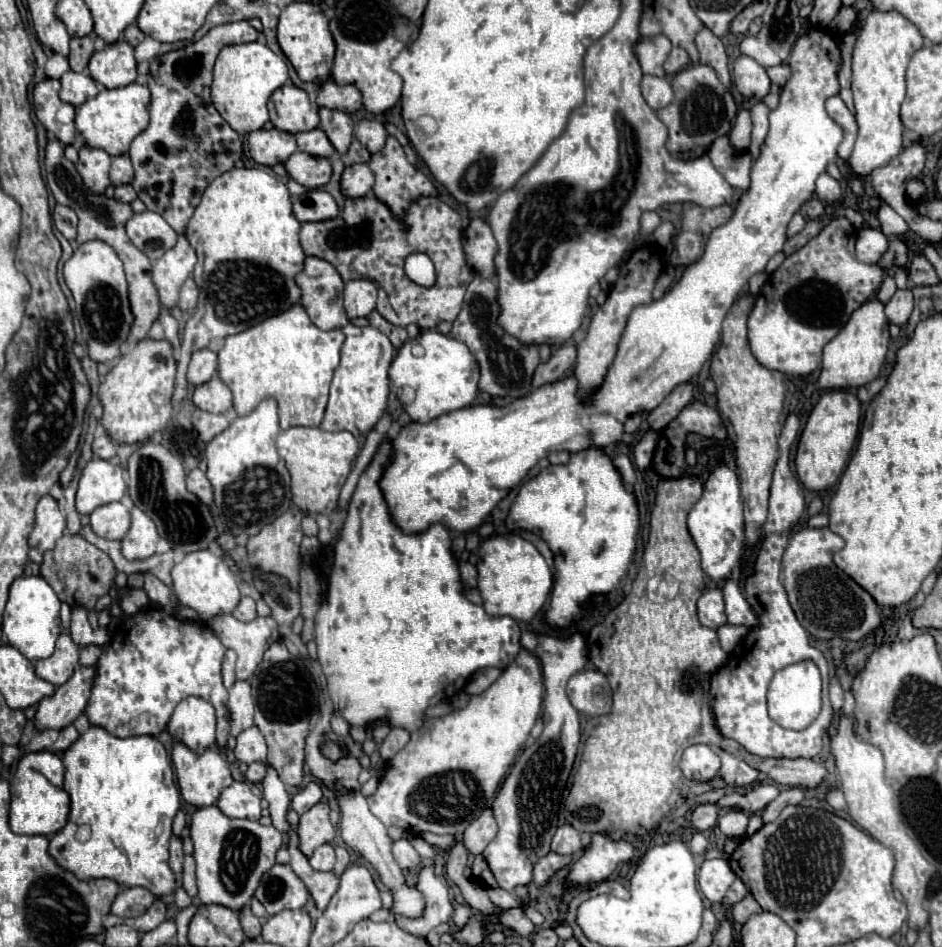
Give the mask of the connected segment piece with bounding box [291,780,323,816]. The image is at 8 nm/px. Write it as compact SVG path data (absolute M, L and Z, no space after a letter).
M309 782L303 790L299 790L295 796L293 796L293 800L291 800L291 808L301 816L301 814L305 814L313 804L317 804L319 800L321 800L321 796L323 796L323 788L321 788L321 784L319 782Z

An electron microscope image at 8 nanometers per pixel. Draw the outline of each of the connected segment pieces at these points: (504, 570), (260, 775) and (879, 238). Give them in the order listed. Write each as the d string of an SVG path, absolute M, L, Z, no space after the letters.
M497 534L483 540L479 556L479 592L487 614L511 616L515 620L529 622L543 608L553 586L553 576L545 558L537 552L531 542L523 540L517 534Z
M253 762L249 764L249 770L245 772L245 778L253 784L259 784L265 778L265 766L261 762Z
M861 228L859 238L857 238L857 258L859 262L867 264L877 264L879 258L887 250L887 236L881 230L873 228Z

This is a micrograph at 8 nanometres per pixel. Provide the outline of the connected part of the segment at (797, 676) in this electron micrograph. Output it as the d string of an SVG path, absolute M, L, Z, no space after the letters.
M803 660L775 672L767 692L769 716L779 726L789 730L805 730L821 712L821 674L815 662Z

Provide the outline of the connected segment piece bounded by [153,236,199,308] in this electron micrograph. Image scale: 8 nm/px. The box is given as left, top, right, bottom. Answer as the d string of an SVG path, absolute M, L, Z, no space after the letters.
M179 236L179 242L175 244L175 248L167 250L167 254L163 254L155 262L153 282L159 290L159 298L165 308L173 308L177 304L179 288L187 278L194 277L193 268L199 268L198 261L197 254L193 246L187 242L187 238Z

